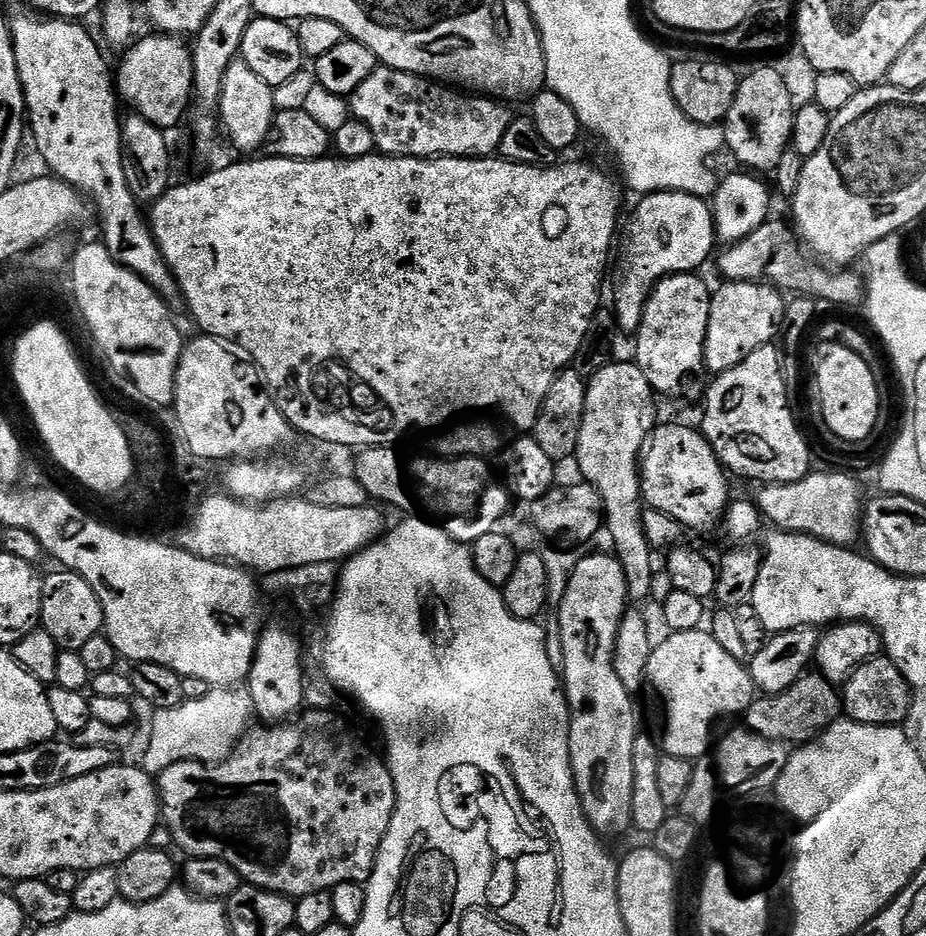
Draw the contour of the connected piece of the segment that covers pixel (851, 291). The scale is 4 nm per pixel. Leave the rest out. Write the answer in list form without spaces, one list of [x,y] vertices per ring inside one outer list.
[[[769,219],[768,223],[762,225],[758,230],[754,230],[754,234],[742,238],[737,244],[727,245],[723,249],[724,253],[720,256],[720,272],[724,275],[723,279],[725,281],[754,280],[760,282],[765,280],[781,290],[789,288],[792,294],[811,296],[820,302],[825,300],[828,304],[856,304],[859,300],[861,303],[865,299],[866,284],[861,273],[859,276],[858,273],[852,272],[856,270],[833,270],[831,267],[809,258],[795,231],[789,225],[787,228],[782,221],[776,219]]]

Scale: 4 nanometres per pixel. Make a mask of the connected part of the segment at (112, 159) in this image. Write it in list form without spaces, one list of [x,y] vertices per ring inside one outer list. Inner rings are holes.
[[[32,10],[25,11],[11,13],[8,30],[12,38],[18,78],[24,91],[26,124],[30,129],[30,140],[32,136],[45,166],[48,167],[45,169],[57,180],[64,180],[91,201],[94,212],[100,215],[100,224],[104,227],[104,249],[118,263],[138,274],[156,292],[168,298],[179,297],[180,287],[177,286],[167,262],[162,258],[145,213],[144,216],[140,213],[141,205],[134,198],[126,182],[126,166],[120,137],[122,116],[121,113],[116,113],[118,96],[114,91],[114,76],[110,68],[108,72],[108,64],[104,61],[99,46],[83,28],[84,24],[75,19],[57,19],[50,15],[37,14]]]

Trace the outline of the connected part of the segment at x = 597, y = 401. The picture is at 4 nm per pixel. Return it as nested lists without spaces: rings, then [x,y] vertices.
[[[609,362],[598,374],[594,374],[588,380],[586,390],[586,410],[582,418],[582,434],[578,438],[578,450],[574,457],[574,464],[580,467],[583,479],[598,494],[604,503],[604,524],[608,536],[612,539],[614,555],[624,567],[626,582],[628,583],[629,601],[648,600],[652,594],[652,568],[653,549],[650,547],[646,534],[644,533],[644,513],[645,505],[642,503],[640,495],[640,466],[642,463],[642,453],[651,437],[652,429],[658,423],[656,417],[656,400],[650,382],[646,382],[646,374],[635,362],[628,364],[616,364]]]

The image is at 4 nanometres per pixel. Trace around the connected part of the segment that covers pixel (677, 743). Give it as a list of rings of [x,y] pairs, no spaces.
[[[708,630],[695,632],[673,632],[665,635],[665,640],[655,645],[650,658],[647,679],[650,684],[660,691],[664,699],[664,742],[662,740],[662,752],[666,756],[677,756],[696,762],[701,759],[704,751],[707,753],[713,747],[712,731],[716,728],[719,720],[727,716],[739,717],[747,712],[752,704],[758,689],[752,682],[752,673],[746,667],[745,661],[738,658],[730,658],[722,646]]]

